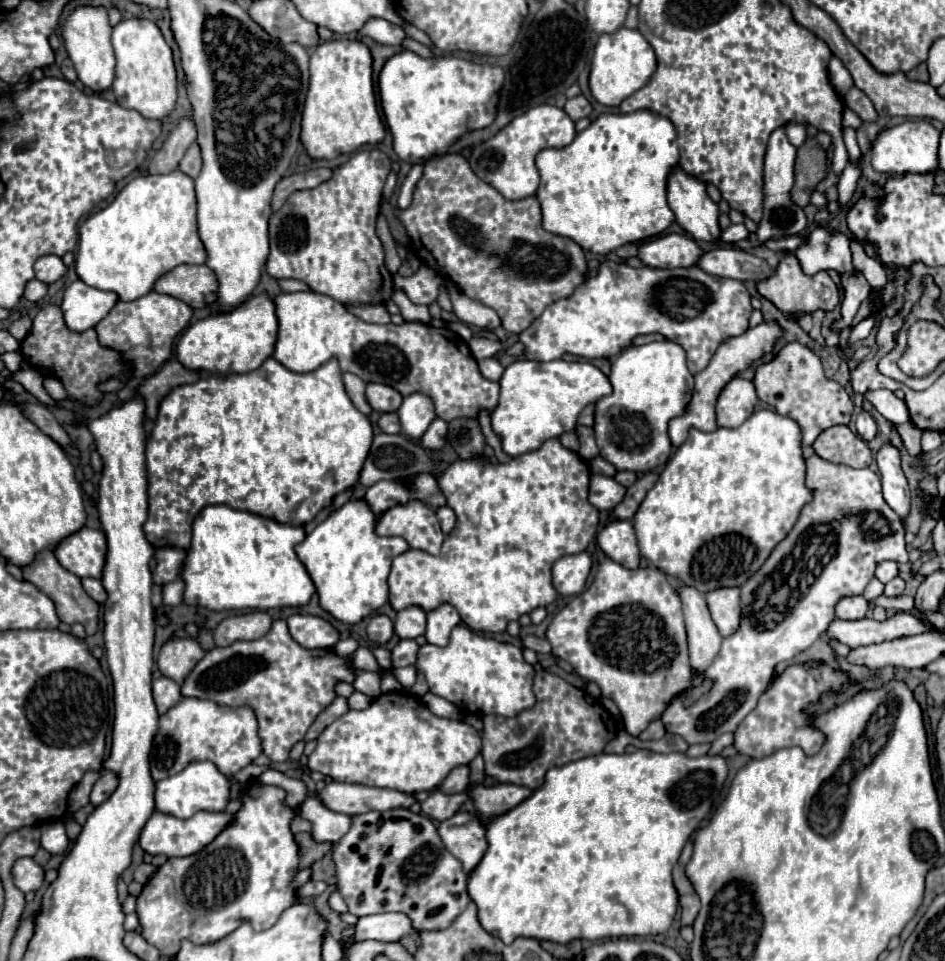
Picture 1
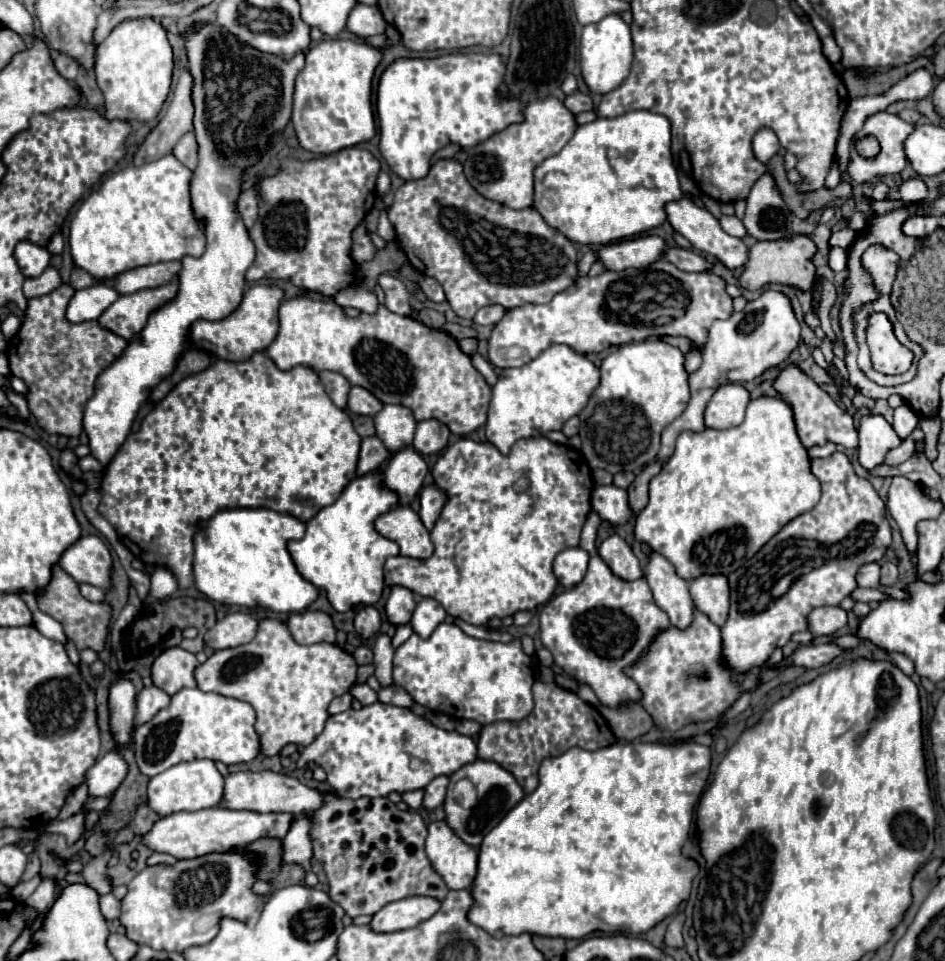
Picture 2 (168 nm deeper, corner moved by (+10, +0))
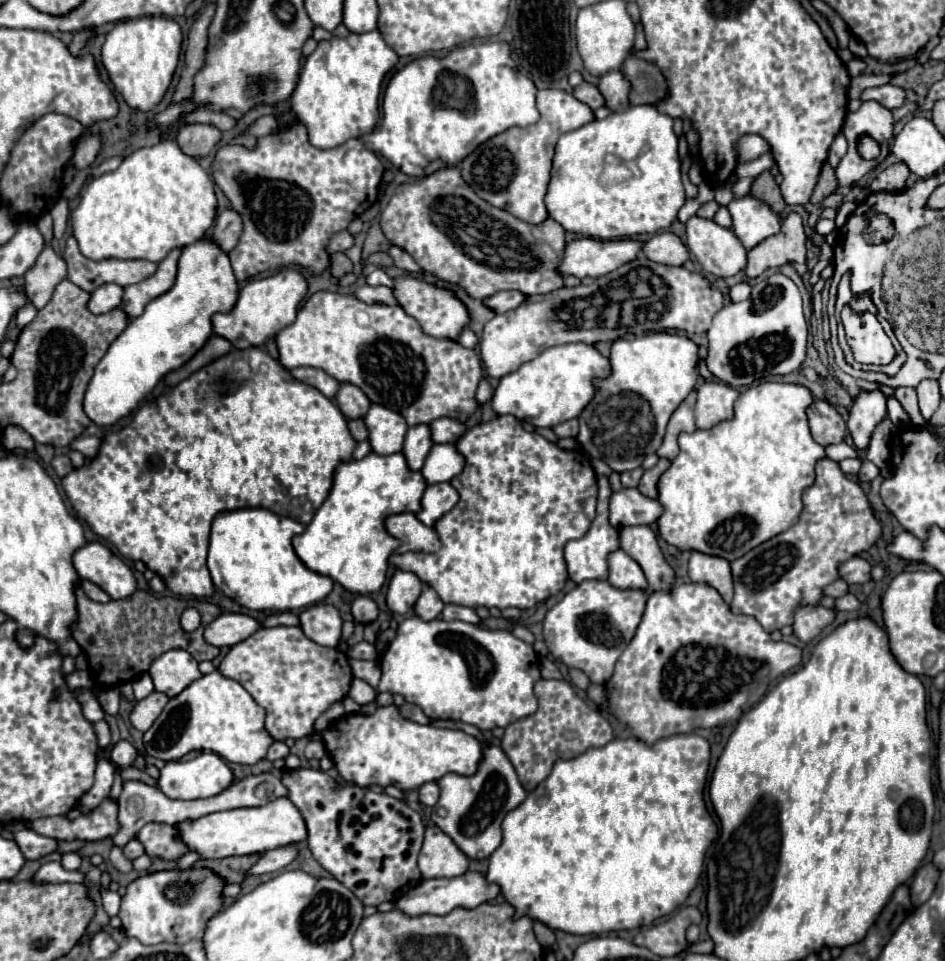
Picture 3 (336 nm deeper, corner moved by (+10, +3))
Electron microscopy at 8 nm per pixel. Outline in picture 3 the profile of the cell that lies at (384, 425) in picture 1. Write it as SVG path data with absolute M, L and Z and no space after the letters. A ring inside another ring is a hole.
M351 419L351 421L347 421L347 427L349 427L349 431L351 431L355 441L365 441L367 435L369 435L363 419Z

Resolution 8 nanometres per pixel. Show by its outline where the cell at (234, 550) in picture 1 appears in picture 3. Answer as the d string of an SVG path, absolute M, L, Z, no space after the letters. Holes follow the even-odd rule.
M237 509L217 515L207 557L215 587L255 611L293 611L323 601L333 589L333 579L311 571L297 557L291 539L303 531L305 527L299 521L275 515L269 509Z

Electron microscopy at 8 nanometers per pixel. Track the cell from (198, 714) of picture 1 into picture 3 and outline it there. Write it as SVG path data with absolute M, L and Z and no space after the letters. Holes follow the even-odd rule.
M213 671L169 699L143 741L145 751L163 761L177 761L191 751L213 751L231 763L255 765L265 759L267 749L275 739L265 729L265 709L259 707L235 679Z

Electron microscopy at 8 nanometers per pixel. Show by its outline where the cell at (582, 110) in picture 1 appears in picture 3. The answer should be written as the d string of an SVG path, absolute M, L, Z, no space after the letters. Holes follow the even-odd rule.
M583 81L581 85L577 85L575 91L573 91L573 95L575 95L579 101L587 103L591 109L599 109L601 105L605 105L605 97L601 95L601 91L599 91L595 85L587 83L587 81Z

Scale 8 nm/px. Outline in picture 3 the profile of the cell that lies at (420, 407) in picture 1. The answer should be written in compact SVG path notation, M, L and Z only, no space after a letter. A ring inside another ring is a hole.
M371 405L363 421L369 431L371 449L377 455L391 455L401 451L407 433L407 423L399 413L389 411L381 405Z

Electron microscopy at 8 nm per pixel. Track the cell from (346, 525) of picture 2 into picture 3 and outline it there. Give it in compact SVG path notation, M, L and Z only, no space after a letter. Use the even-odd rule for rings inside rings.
M401 451L387 457L369 453L365 459L339 463L327 499L305 527L305 533L293 537L295 553L309 569L331 577L347 591L363 595L379 591L387 577L389 555L401 545L385 531L385 519L397 513L421 511L425 487L423 475L409 469Z

